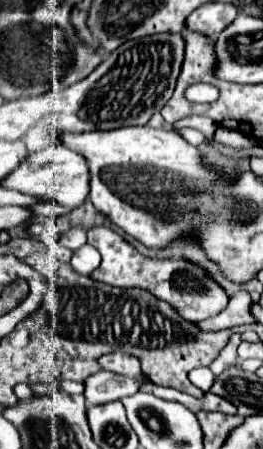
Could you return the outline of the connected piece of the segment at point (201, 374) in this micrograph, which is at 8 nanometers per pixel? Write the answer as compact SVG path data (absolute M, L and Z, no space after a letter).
M197 368L197 370L191 372L191 382L193 382L197 388L201 388L203 392L207 392L207 390L211 388L213 380L215 380L215 374L213 374L209 368Z

